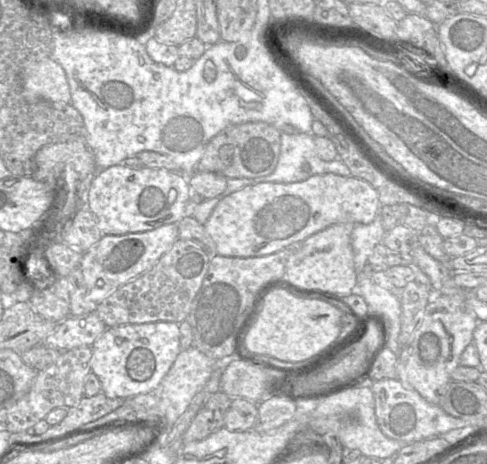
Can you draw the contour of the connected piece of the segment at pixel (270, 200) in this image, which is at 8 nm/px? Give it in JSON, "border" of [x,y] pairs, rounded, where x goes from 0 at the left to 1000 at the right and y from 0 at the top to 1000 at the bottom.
{"border":[[[684,373],[643,377],[604,394],[542,392],[499,403],[456,429],[419,481],[441,526],[441,545],[462,554],[530,554],[618,526],[639,506],[692,481],[762,481],[782,450],[774,407],[754,390]]]}

